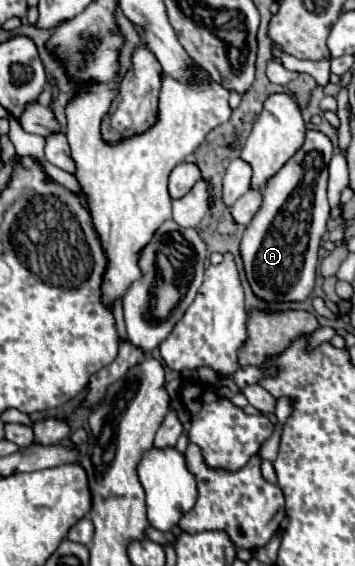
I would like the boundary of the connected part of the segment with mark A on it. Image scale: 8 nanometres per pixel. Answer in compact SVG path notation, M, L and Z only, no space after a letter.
M307 130L303 146L261 188L263 206L243 234L241 256L253 292L267 302L305 300L315 286L317 250L327 232L331 210L327 202L327 166L331 156L331 140L317 130Z

